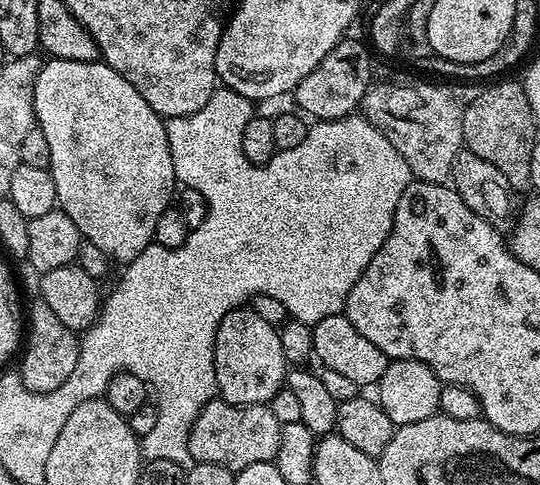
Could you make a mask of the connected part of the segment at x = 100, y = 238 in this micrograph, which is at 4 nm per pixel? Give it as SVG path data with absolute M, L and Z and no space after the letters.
M48 58L35 78L35 122L49 140L49 170L57 185L58 210L73 220L86 242L101 249L112 262L131 263L152 244L157 217L172 206L177 191L163 116L149 109L149 101L109 64Z

